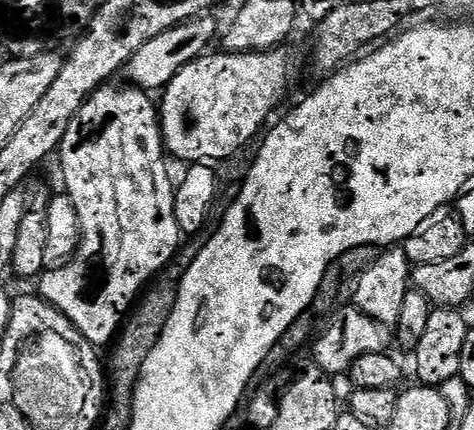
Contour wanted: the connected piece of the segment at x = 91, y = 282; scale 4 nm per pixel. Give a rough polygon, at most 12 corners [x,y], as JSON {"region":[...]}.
{"region":[[108,82],[57,161],[38,295],[96,346],[181,247],[156,101]]}

